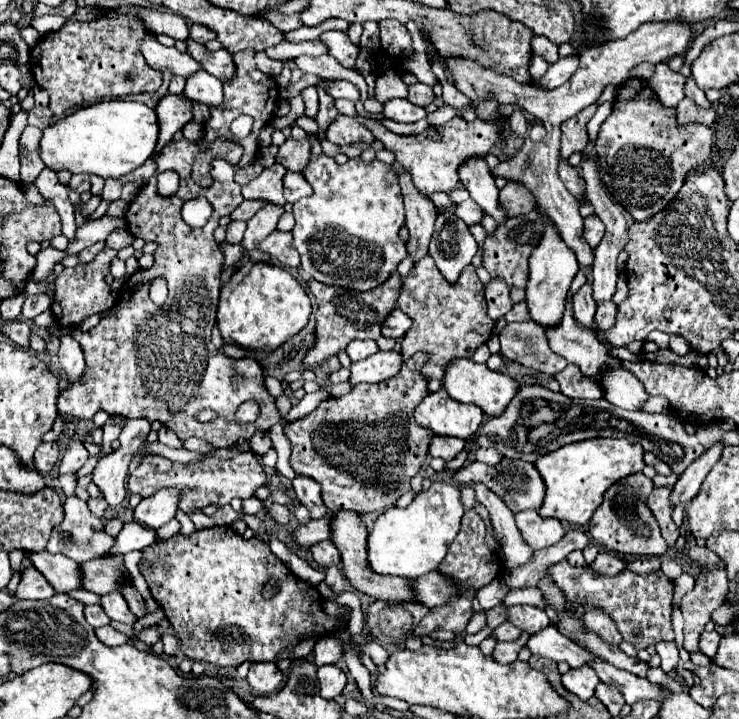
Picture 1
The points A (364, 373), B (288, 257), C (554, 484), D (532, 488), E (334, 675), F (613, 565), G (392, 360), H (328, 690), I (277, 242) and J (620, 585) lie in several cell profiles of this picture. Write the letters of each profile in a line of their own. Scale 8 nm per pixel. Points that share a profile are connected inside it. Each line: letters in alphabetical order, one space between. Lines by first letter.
A G
B I
C
D
E H
F
J

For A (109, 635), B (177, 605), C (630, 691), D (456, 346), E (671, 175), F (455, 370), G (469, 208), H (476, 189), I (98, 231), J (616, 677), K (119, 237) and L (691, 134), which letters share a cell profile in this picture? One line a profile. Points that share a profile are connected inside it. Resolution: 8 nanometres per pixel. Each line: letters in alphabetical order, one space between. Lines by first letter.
A
B
C J
D
E L
F
G
H
I
K

